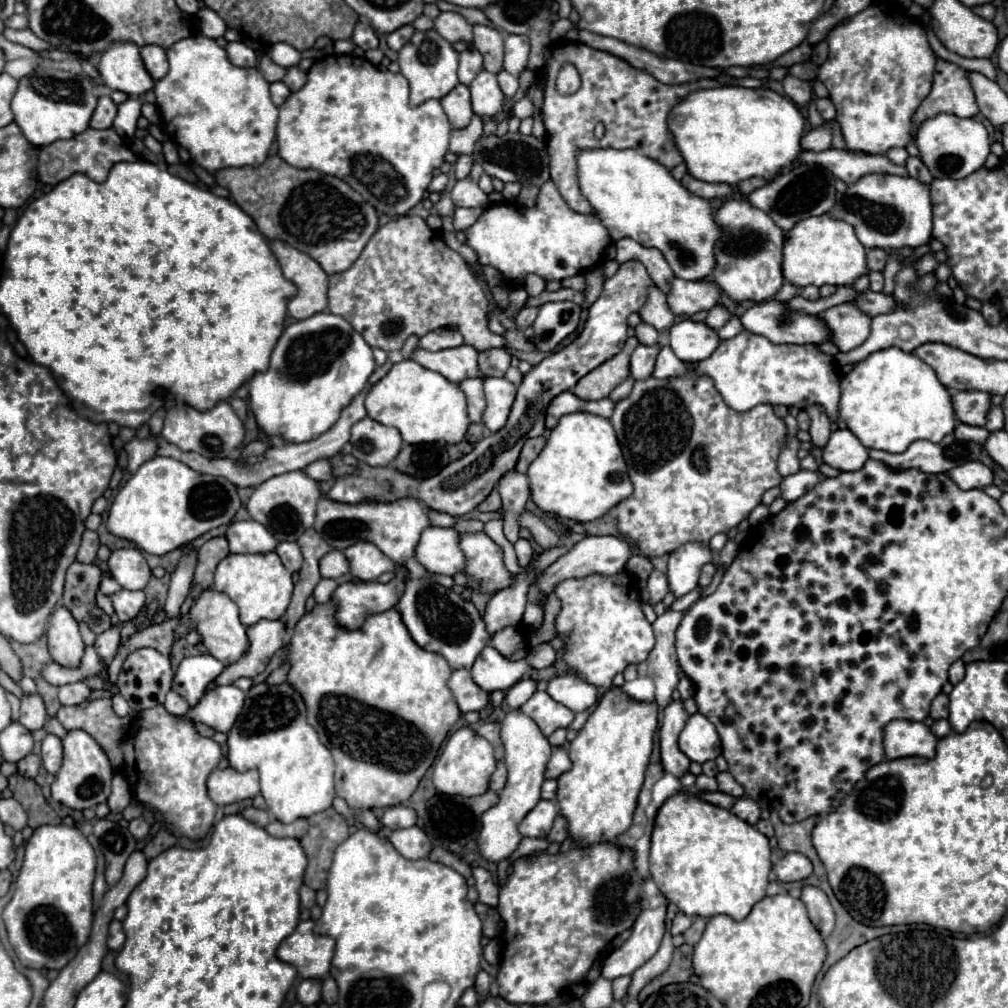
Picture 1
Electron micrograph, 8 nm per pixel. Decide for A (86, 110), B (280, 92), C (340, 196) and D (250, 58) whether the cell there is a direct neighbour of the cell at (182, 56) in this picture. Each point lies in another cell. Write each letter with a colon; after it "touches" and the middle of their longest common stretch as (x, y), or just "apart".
A: apart
B: touches (270, 97)
C: touches (243, 165)
D: touches (237, 65)

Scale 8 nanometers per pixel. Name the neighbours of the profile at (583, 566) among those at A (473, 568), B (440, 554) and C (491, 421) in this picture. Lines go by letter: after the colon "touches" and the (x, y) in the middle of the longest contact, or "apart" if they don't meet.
A: apart
B: apart
C: apart

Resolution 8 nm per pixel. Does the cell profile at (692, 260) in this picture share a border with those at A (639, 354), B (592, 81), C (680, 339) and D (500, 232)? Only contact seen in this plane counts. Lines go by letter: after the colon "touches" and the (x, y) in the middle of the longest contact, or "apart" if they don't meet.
A: apart
B: touches (613, 149)
C: apart
D: touches (604, 226)

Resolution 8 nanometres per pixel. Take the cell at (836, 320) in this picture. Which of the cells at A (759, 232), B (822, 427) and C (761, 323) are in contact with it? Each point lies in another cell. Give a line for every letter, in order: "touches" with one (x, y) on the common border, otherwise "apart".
A: apart
B: apart
C: touches (826, 327)

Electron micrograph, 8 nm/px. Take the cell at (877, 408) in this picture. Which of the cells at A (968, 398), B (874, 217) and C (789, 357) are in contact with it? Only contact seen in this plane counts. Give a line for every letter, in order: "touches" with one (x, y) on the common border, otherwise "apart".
A: touches (954, 409)
B: apart
C: touches (839, 396)

